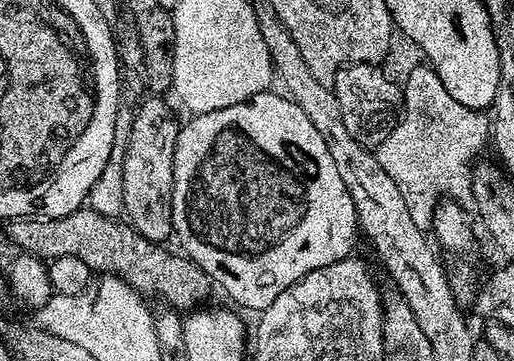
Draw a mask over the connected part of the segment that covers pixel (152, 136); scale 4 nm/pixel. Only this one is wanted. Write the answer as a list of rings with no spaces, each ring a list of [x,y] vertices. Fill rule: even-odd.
[[[147,97],[135,111],[123,157],[123,209],[126,222],[150,243],[166,244],[173,235],[173,149],[181,126],[163,97]]]

